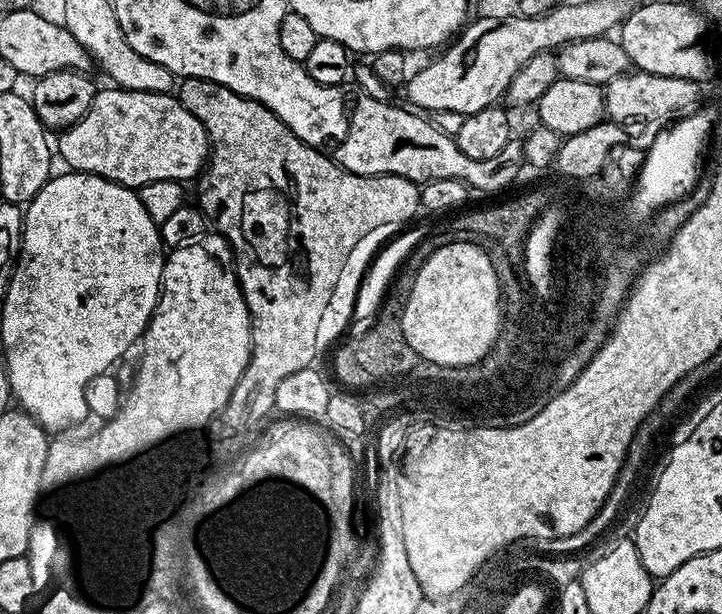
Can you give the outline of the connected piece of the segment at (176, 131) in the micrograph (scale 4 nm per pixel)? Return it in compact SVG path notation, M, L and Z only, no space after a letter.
M101 87L97 91L90 110L86 110L78 123L71 124L59 133L58 156L68 163L67 167L71 171L101 176L103 180L113 180L116 184L133 190L139 190L144 184L163 180L195 181L205 171L210 155L208 131L202 126L202 122L198 122L198 118L194 118L194 114L190 114L190 110L181 106L175 95L107 87Z

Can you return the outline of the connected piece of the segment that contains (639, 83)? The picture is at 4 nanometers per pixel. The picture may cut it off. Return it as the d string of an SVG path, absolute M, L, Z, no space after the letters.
M632 70L625 75L614 78L603 89L604 111L609 121L623 129L628 138L636 139L641 144L641 149L647 150L660 131L669 127L673 122L680 120L681 117L696 112L701 107L700 88L701 85L695 80L666 78L658 74Z

